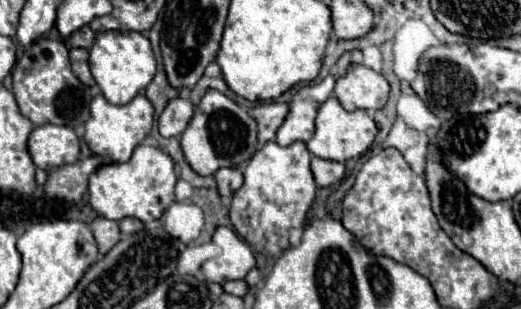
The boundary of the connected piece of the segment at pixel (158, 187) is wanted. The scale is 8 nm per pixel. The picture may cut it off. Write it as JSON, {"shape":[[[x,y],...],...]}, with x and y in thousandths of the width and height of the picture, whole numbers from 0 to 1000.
{"shape":[[[265,469],[250,521],[196,534],[173,566],[173,663],[203,709],[230,715],[238,702],[261,702],[273,722],[288,722],[334,650],[334,599],[338,560],[326,502],[303,476]]]}

